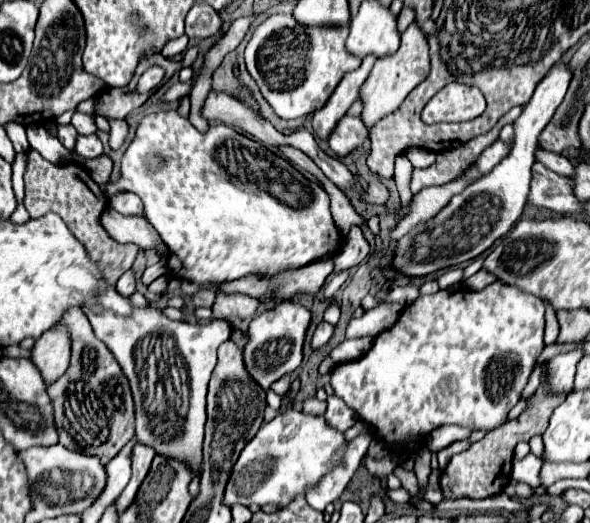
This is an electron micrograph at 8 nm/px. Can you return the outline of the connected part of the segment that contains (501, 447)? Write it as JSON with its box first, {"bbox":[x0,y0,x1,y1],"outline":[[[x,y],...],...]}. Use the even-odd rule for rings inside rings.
{"bbox":[440,363,566,499],"outline":[[[548,363],[542,371],[542,381],[538,391],[530,397],[526,409],[520,413],[518,419],[504,423],[498,429],[492,429],[484,439],[472,443],[472,447],[460,455],[454,455],[440,479],[440,491],[444,499],[486,499],[504,491],[510,483],[510,469],[512,469],[512,455],[514,447],[520,441],[530,441],[534,435],[542,435],[548,427],[548,419],[552,411],[566,399],[566,393],[552,393],[546,389],[546,371]]]}

